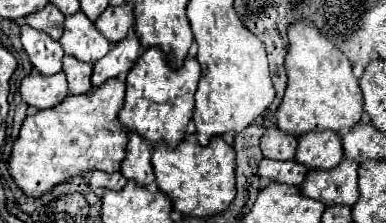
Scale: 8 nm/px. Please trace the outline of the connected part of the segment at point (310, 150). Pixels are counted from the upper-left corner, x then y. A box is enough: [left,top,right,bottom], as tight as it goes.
[296,131,342,171]

